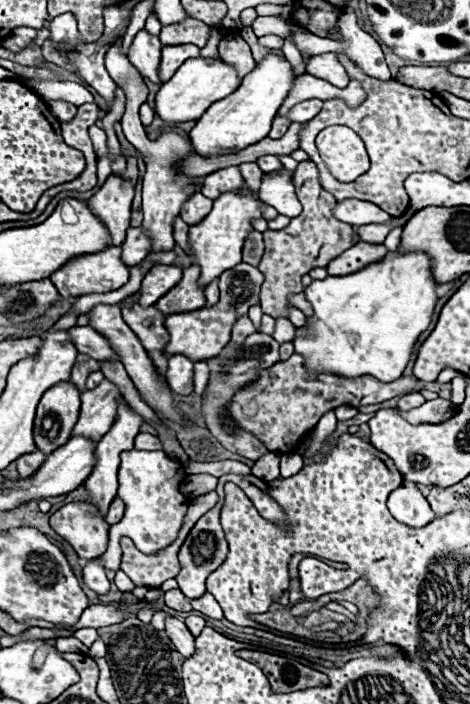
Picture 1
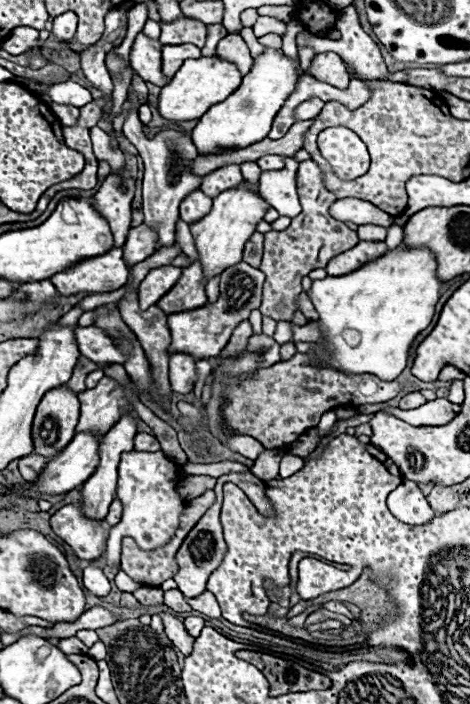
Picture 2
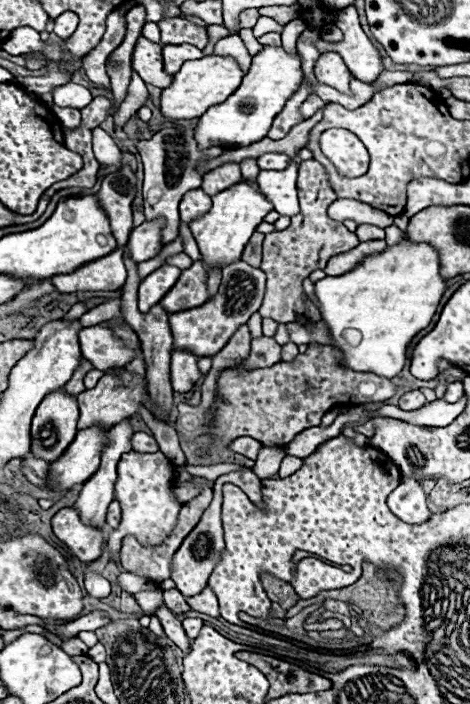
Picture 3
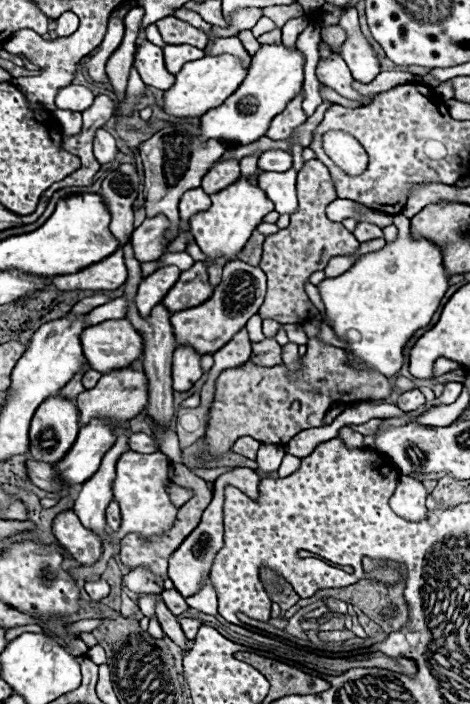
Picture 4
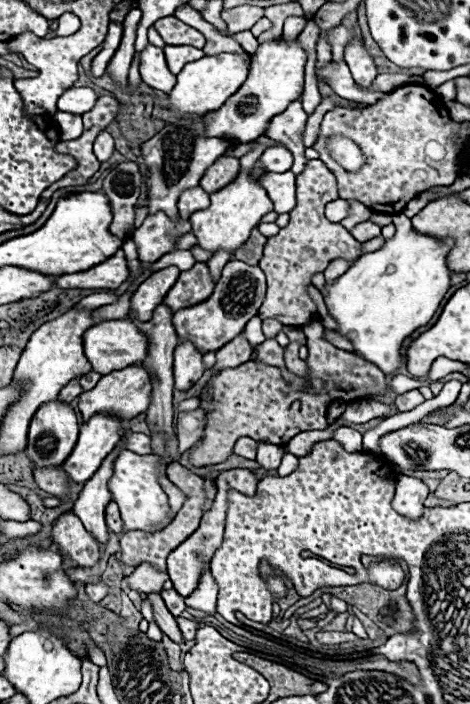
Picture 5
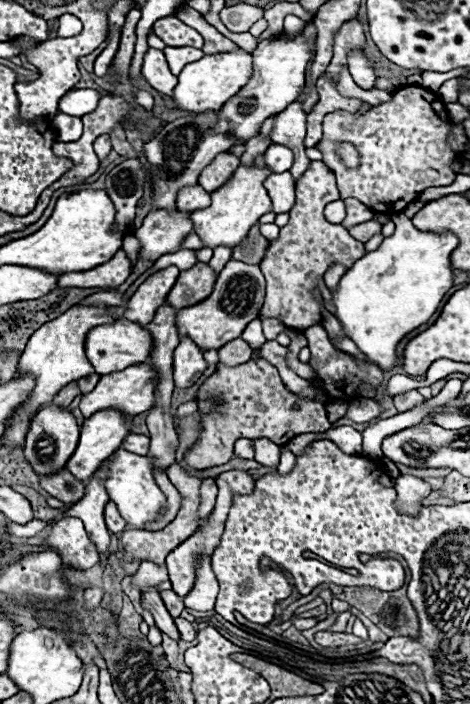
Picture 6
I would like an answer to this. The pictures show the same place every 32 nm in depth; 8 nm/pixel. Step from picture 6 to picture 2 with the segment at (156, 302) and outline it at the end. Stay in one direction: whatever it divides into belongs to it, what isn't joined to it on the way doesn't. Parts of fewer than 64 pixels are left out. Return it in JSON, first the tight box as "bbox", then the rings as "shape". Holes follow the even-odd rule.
{"bbox":[138,266,182,310],"shape":[[[176,266],[152,268],[148,272],[148,276],[142,280],[140,290],[138,290],[140,308],[146,310],[146,308],[154,306],[168,290],[174,288],[174,284],[178,282],[180,274],[182,274],[182,268],[176,268]]]}

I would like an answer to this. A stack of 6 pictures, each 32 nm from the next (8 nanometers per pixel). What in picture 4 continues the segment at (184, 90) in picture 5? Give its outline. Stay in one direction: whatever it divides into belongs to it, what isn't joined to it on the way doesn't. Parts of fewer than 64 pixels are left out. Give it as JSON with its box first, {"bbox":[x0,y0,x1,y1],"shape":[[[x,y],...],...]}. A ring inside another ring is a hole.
{"bbox":[164,54,246,118],"shape":[[[230,54],[220,56],[204,56],[200,60],[186,62],[182,70],[176,74],[176,82],[170,90],[164,92],[164,112],[176,118],[194,118],[202,116],[210,108],[220,106],[246,78],[246,70],[242,68],[240,60]]]}

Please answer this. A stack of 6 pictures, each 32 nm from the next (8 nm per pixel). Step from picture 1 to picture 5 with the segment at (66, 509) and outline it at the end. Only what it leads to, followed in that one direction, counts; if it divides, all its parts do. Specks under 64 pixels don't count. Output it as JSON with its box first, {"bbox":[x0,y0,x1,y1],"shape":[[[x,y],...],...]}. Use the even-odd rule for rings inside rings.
{"bbox":[52,512,100,568],"shape":[[[70,512],[56,518],[52,528],[52,538],[58,544],[58,548],[82,568],[94,566],[100,560],[100,544],[82,526],[78,516]]]}

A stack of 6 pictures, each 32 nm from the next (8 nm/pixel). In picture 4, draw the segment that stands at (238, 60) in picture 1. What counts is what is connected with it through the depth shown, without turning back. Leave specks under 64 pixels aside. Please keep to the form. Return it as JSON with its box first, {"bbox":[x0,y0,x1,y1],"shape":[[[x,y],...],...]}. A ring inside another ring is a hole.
{"bbox":[210,36,250,68],"shape":[[[236,36],[216,38],[216,40],[210,44],[210,54],[234,54],[236,58],[240,58],[242,66],[248,68],[248,64],[250,64],[250,54],[246,52],[246,48],[242,46],[242,42],[240,42]]]}

